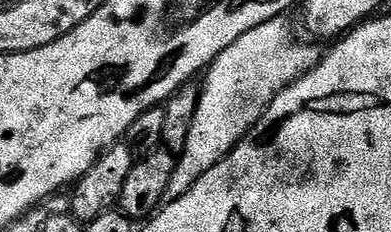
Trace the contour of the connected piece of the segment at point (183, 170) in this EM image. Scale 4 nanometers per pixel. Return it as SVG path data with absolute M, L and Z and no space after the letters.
M278 16L269 22L261 22L261 26L253 26L253 30L241 34L241 38L233 42L233 46L225 46L225 50L221 50L219 57L211 63L202 77L197 114L193 114L193 130L189 130L189 142L183 154L176 159L173 178L169 178L169 186L163 195L164 201L181 198L181 194L189 191L205 174L209 174L209 170L213 170L217 162L221 162L240 142L248 139L255 123L261 119L273 98L281 94L281 90L296 84L306 72L311 72L318 66L321 52L314 48L314 43L311 44L302 44L295 37L287 18Z

